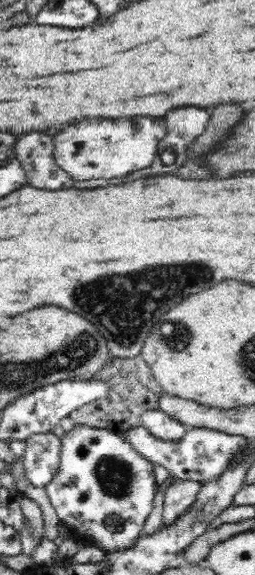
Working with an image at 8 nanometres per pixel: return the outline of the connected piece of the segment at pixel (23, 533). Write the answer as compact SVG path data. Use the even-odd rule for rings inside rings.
M18 496L17 499L23 524L18 529L22 541L22 552L31 556L37 549L37 545L41 545L41 541L46 539L43 526L45 519L43 519L39 506L33 500L25 496Z

